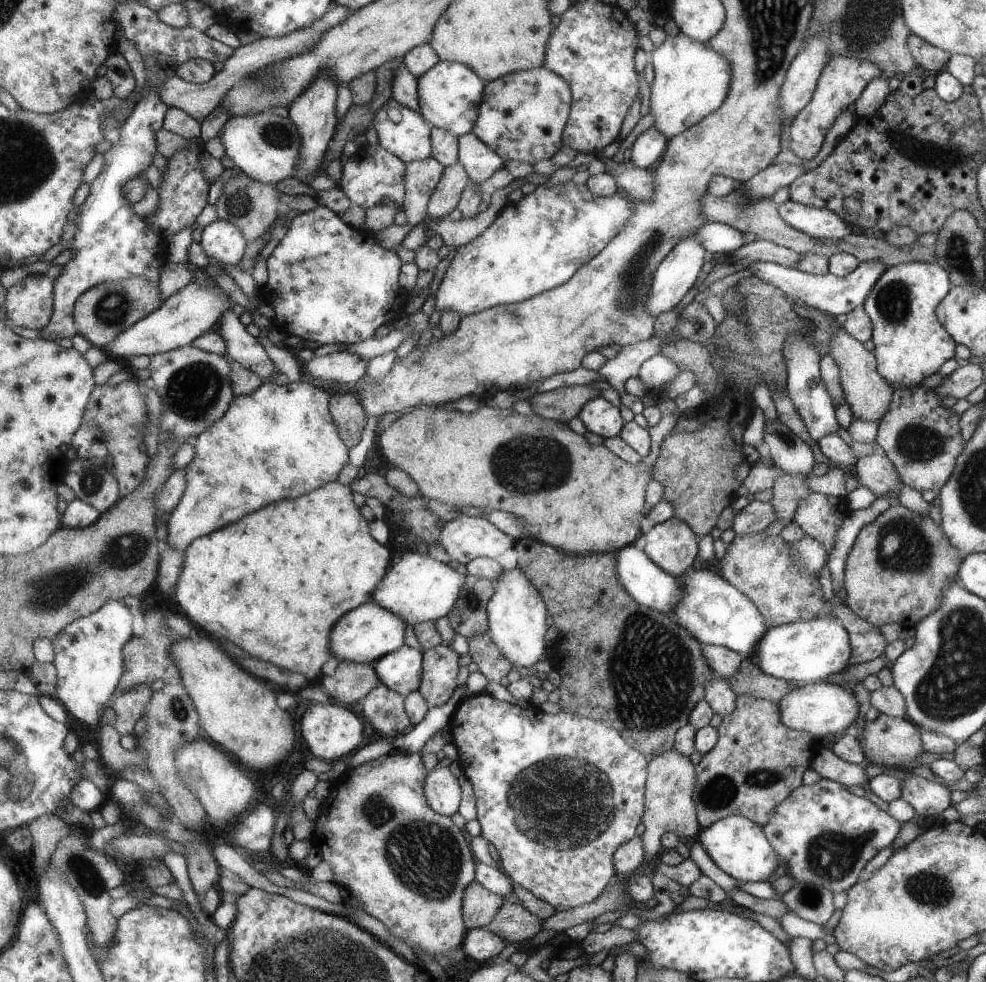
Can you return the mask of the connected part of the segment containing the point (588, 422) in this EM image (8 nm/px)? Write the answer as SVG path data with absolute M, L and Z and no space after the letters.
M600 396L587 402L576 416L587 431L598 434L603 439L617 436L623 426L619 409Z

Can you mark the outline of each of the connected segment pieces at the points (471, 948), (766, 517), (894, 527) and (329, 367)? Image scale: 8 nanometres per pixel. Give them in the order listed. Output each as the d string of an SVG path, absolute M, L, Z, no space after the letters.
M479 927L469 929L464 934L460 948L473 960L486 964L492 956L497 956L506 944L496 934L490 933L487 929Z
M752 500L739 510L734 517L731 528L740 534L751 534L763 531L777 518L771 501L761 502Z
M891 502L889 508L886 508L879 516L875 517L874 521L867 523L861 530L859 530L853 541L852 547L849 549L847 556L845 557L843 574L846 590L846 606L851 609L853 614L856 614L859 618L866 620L868 623L871 623L876 627L879 627L882 624L892 624L896 622L912 627L917 621L920 621L921 618L931 614L933 610L938 607L941 589L944 589L944 586L949 581L955 580L957 569L962 560L963 554L951 545L948 538L940 529L940 526L935 526L928 516L921 516L917 513L910 512L907 508L900 505L899 502Z
M337 351L324 357L315 356L302 364L305 372L315 378L357 386L361 378L368 374L372 360L363 358L359 353Z

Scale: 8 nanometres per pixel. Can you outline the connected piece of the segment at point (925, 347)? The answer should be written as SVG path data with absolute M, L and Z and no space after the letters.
M911 261L887 267L865 296L863 310L872 326L876 369L892 386L912 387L953 356L955 341L937 320L936 306L951 289L947 272L939 265Z

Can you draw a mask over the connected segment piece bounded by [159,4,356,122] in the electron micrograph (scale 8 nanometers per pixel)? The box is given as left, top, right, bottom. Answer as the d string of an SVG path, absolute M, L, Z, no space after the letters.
M337 4L336 7L328 10L323 15L323 18L317 19L317 22L314 22L311 26L294 30L280 37L261 37L248 45L241 45L222 67L217 68L214 77L209 79L209 82L201 84L192 83L183 80L179 75L167 77L159 86L161 100L167 106L182 108L185 112L193 116L193 118L196 118L199 122L203 122L215 108L222 104L227 93L243 79L261 71L267 65L281 63L282 61L293 59L313 50L330 28L340 25L355 11L355 9L352 10L345 5Z

